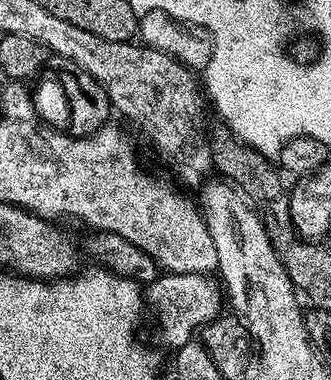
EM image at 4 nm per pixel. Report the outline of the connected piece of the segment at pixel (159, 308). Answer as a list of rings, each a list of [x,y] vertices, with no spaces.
[[[163,273],[144,290],[144,302],[158,321],[158,334],[171,348],[188,344],[201,331],[219,317],[224,310],[224,290],[217,277],[210,274]]]

